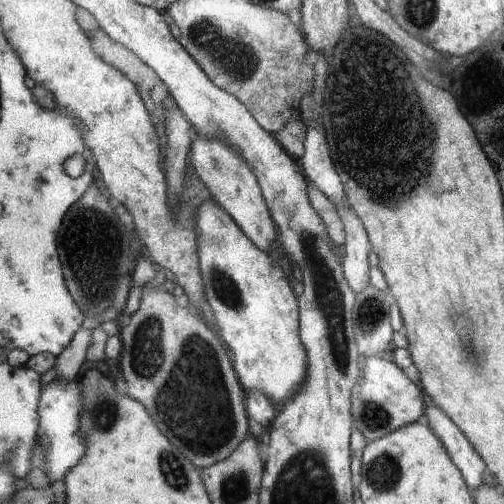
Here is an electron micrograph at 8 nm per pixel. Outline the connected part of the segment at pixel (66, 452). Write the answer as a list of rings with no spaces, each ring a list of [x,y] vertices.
[[[76,379],[72,382],[66,380],[52,381],[42,393],[38,402],[39,430],[38,438],[44,450],[44,474],[50,484],[62,482],[70,468],[80,464],[82,456],[86,454],[86,440],[80,434],[80,410],[84,408],[80,396],[80,384]]]

